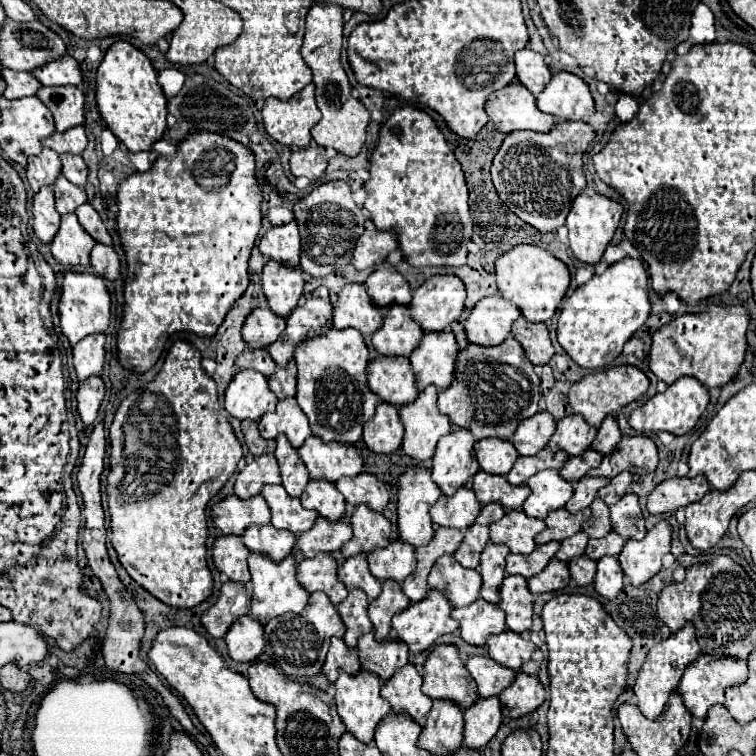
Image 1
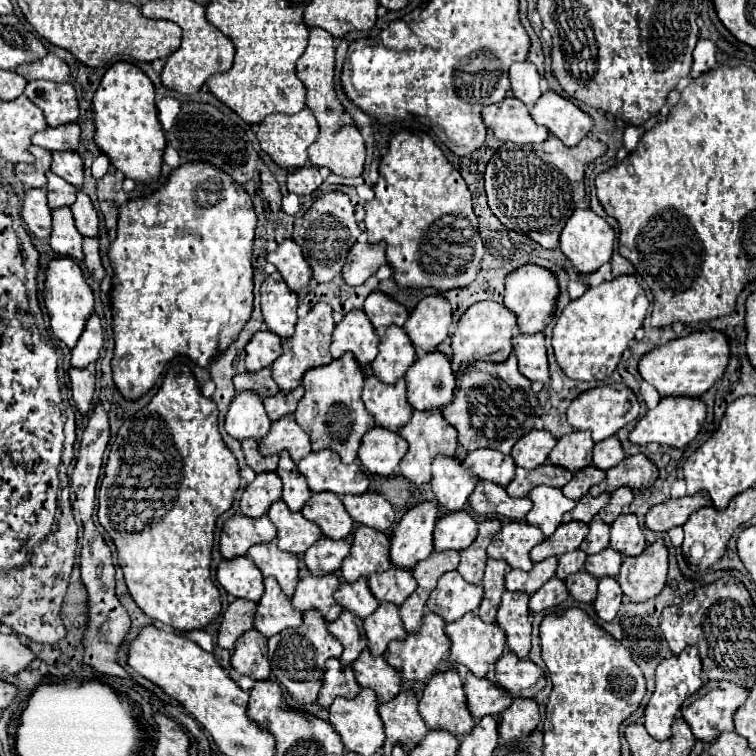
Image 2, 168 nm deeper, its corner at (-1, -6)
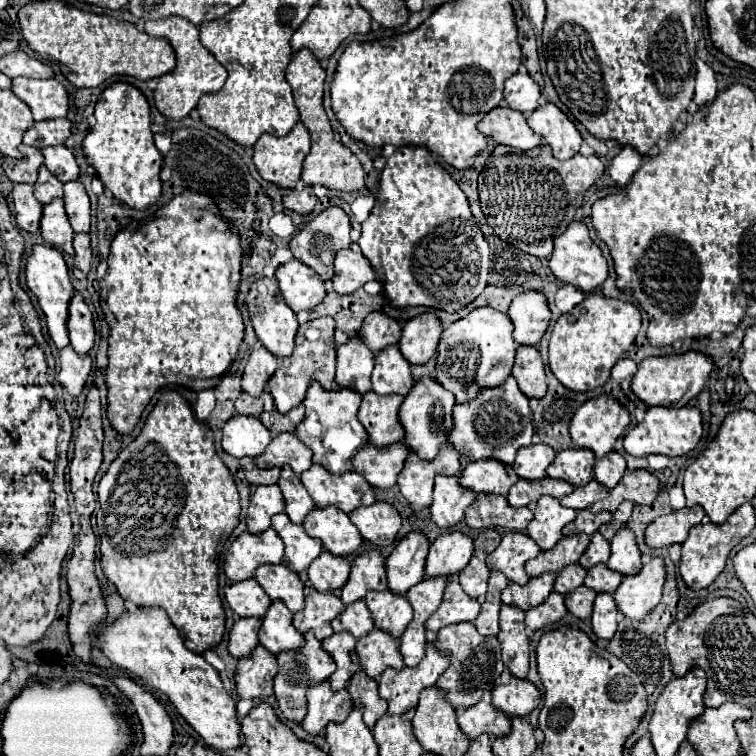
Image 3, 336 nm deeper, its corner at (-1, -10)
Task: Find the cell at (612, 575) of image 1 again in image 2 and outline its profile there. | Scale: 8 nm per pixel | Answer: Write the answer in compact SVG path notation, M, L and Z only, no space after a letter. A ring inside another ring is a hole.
M604 577L598 581L598 595L594 601L596 613L604 621L612 621L618 613L618 607L622 603L622 591L614 577Z

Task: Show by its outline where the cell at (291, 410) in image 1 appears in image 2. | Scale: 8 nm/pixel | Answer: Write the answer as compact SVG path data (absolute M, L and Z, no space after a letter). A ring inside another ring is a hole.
M284 415L284 419L274 421L268 435L260 439L262 455L274 455L282 449L286 449L294 461L300 461L310 453L310 439L306 431L294 421L294 415Z

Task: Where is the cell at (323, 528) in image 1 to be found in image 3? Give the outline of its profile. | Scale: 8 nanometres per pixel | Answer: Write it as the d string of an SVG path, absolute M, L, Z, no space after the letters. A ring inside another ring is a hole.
M322 551L308 569L308 579L316 591L334 591L344 587L350 575L350 563L344 557L334 557Z

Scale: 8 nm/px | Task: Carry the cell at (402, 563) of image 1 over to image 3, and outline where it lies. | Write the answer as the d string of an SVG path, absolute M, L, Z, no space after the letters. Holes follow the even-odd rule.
M370 591L366 595L366 605L374 625L394 639L398 639L412 621L412 607L404 595L394 595L390 591Z

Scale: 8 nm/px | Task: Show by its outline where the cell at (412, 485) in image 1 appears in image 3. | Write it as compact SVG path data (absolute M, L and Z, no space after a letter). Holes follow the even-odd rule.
M408 533L394 553L386 559L388 589L404 595L412 585L424 579L424 559L428 555L428 539L422 533Z

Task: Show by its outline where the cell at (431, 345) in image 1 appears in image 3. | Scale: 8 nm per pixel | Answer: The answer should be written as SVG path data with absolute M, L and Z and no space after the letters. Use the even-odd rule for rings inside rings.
M430 377L420 379L406 395L398 413L400 425L404 427L402 445L408 451L414 451L420 459L432 461L440 453L442 445L448 443L448 435L452 431L452 407L454 407L454 395L450 391L446 391L440 383L436 383L436 379Z

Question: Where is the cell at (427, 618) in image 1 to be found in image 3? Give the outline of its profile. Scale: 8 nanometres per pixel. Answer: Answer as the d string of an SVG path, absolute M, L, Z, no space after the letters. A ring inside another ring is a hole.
M432 645L426 647L426 657L418 667L404 667L402 671L386 669L378 683L380 697L388 703L390 715L404 715L416 707L418 695L426 687L434 687L438 677L446 671L448 659Z

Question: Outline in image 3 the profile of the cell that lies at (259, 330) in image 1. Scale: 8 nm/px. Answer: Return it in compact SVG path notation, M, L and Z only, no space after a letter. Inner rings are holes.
M264 347L254 349L244 367L242 391L252 397L260 397L266 389L268 379L274 375L276 367L278 367L278 359L268 349L264 349Z

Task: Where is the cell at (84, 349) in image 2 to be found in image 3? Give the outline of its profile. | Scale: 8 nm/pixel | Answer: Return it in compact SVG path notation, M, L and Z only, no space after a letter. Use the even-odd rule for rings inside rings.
M74 291L72 303L68 307L68 337L70 345L76 353L86 355L94 345L94 319L88 311L88 305L84 303L82 295Z

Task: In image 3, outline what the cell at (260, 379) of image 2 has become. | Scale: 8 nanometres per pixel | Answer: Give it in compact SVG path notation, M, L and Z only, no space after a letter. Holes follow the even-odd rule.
M242 393L236 401L236 413L240 415L254 415L260 417L262 411L272 411L274 409L274 401L270 393L262 393L260 397L250 397L246 393Z

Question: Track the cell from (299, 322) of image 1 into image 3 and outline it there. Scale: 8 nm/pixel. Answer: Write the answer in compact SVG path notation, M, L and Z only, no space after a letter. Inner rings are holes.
M320 317L300 325L296 335L294 353L286 359L280 359L276 373L268 381L268 393L274 397L274 405L280 413L288 413L304 401L306 389L312 381L318 381L326 391L334 387L336 373L336 345L334 345L334 319Z

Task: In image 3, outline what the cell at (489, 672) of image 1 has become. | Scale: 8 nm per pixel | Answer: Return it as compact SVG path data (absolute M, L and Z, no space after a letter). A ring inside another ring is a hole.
M480 701L476 707L458 711L458 727L464 731L464 735L470 741L480 737L482 733L488 733L490 739L496 739L508 735L510 719L492 705Z

